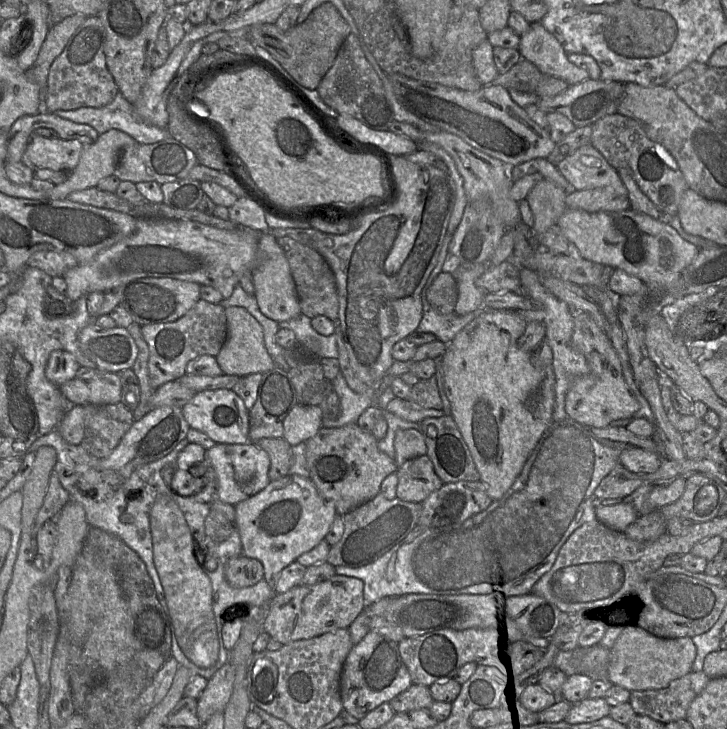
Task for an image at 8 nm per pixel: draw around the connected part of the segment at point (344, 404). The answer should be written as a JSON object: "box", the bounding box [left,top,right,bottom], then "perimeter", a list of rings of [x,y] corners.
{"box":[322,372,373,427],"perimeter":[[[342,372],[331,381],[333,390],[340,399],[340,413],[334,418],[324,418],[322,427],[342,427],[350,423],[356,423],[359,416],[373,403],[373,395],[359,394],[352,390]]]}

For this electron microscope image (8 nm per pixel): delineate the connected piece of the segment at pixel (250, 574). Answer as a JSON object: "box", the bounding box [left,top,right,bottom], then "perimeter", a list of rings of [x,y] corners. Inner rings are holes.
{"box":[225,554,264,587],"perimeter":[[[241,554],[228,560],[225,577],[232,587],[252,586],[264,578],[264,567],[258,559]]]}

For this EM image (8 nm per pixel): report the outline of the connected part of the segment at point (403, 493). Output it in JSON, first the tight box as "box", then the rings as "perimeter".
{"box":[396,455,444,503],"perimeter":[[[427,455],[408,460],[396,474],[396,497],[407,502],[421,503],[444,485]]]}

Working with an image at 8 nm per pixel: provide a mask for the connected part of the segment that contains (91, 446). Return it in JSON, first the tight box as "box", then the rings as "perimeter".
{"box":[80,402,135,459],"perimeter":[[[122,402],[85,404],[85,430],[80,445],[92,456],[103,459],[111,454],[135,421]]]}

